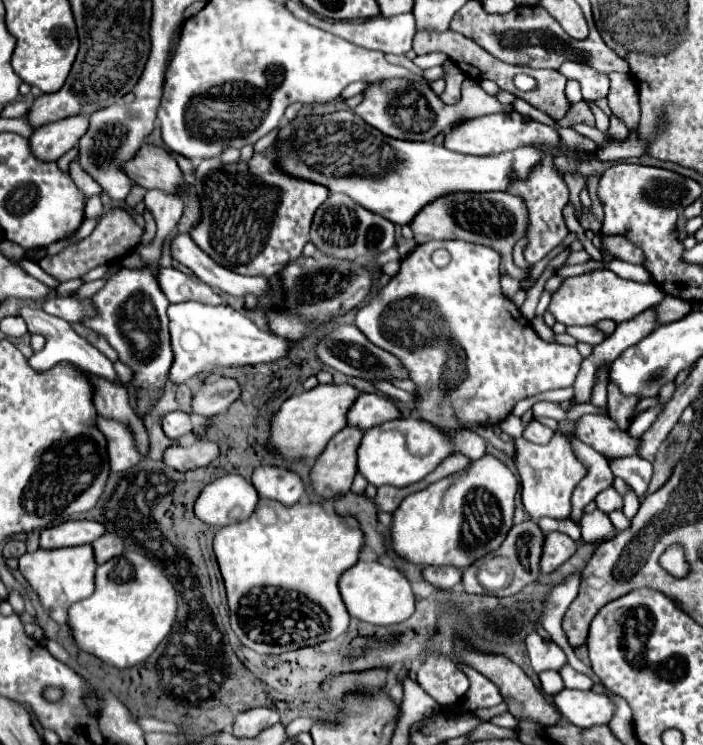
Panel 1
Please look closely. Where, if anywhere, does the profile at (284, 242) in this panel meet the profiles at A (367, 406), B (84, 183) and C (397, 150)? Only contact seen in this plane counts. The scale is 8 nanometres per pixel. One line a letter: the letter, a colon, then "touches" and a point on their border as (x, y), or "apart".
A: apart
B: apart
C: touches (295, 175)

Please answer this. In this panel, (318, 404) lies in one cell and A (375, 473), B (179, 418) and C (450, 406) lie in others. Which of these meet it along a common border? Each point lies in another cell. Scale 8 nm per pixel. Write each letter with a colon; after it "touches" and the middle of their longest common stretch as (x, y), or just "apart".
A: apart
B: apart
C: apart

